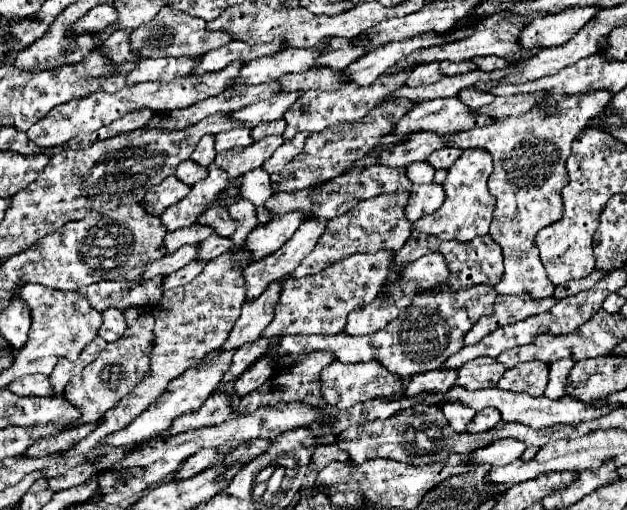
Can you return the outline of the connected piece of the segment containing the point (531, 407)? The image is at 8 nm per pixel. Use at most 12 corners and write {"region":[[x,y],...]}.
{"region":[[489,388],[445,396],[473,410],[497,408],[503,422],[535,430],[601,418],[569,396],[549,400]]}

